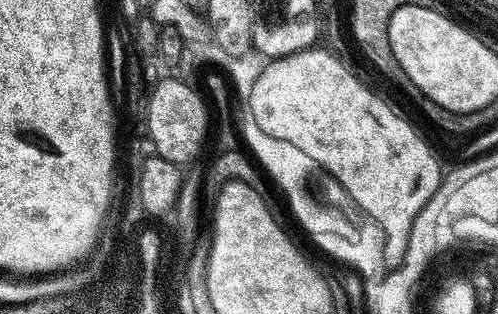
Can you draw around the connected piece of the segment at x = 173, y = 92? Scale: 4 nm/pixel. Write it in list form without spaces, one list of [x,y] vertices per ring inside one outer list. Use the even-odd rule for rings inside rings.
[[[171,75],[161,78],[149,92],[148,98],[148,120],[146,131],[150,133],[150,139],[154,145],[155,154],[161,155],[166,161],[177,165],[188,165],[200,155],[200,149],[206,137],[208,125],[208,111],[199,93],[192,89],[187,80],[175,79]]]

